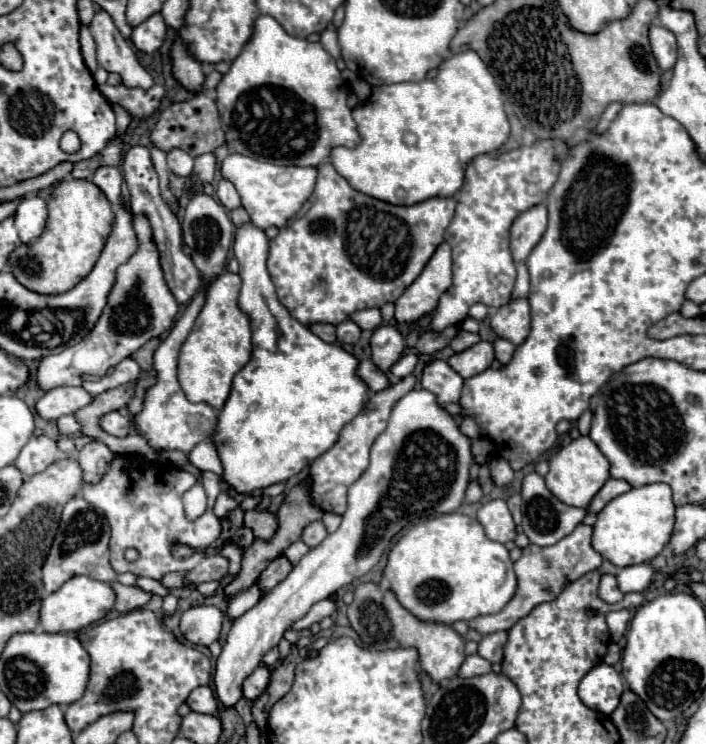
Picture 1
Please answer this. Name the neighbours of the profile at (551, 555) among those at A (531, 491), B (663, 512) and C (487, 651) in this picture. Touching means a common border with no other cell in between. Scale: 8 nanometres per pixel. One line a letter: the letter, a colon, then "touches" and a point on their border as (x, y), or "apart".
A: touches (559, 540)
B: touches (593, 546)
C: touches (494, 631)

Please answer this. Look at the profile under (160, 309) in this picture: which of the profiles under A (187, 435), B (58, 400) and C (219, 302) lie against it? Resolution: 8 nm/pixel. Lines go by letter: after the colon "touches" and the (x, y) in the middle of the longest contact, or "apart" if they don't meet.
A: touches (174, 319)
B: touches (63, 385)
C: apart

